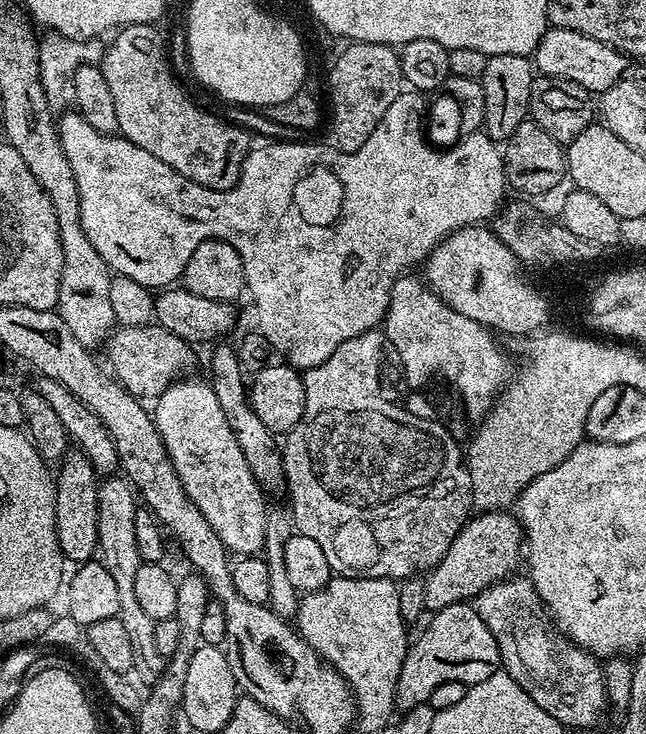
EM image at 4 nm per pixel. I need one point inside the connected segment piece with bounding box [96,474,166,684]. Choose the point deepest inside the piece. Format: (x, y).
(117, 548)

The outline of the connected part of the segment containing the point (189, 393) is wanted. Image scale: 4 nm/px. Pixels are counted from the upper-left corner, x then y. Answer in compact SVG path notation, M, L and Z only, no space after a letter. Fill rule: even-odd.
M181 378L170 384L162 395L155 397L154 419L156 429L166 446L168 456L176 471L176 477L182 482L188 497L202 510L206 522L218 534L229 553L237 557L257 555L264 547L266 520L269 505L264 505L265 489L254 478L222 414L222 402L214 394L211 383L204 380Z

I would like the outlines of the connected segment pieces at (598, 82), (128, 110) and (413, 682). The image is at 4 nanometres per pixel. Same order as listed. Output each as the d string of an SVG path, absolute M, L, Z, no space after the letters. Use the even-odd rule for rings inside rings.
M550 26L536 47L534 68L539 75L578 82L578 86L582 86L587 92L599 94L610 90L610 86L621 83L625 79L630 68L628 60L629 57L620 49L606 42L598 42L598 38L583 36L578 30Z
M126 24L115 33L116 41L109 48L105 47L100 68L106 74L106 83L110 86L110 94L114 97L114 111L118 114L119 135L130 142L142 146L142 150L150 150L154 158L162 158L166 166L176 172L183 172L203 188L226 190L238 182L244 159L248 157L250 143L249 133L219 116L211 116L203 112L186 93L180 89L178 81L172 77L172 68L168 65L168 56L164 53L164 40L160 37L156 24ZM171 116L184 116L180 120L180 136L172 132Z
M471 603L451 604L433 616L436 617L425 626L424 633L408 645L402 674L398 674L397 709L407 710L427 704L430 694L434 694L434 689L442 686L442 682L462 682L471 686L486 682L490 674L501 671L498 642L494 642L494 634L486 630L486 622L478 618Z

